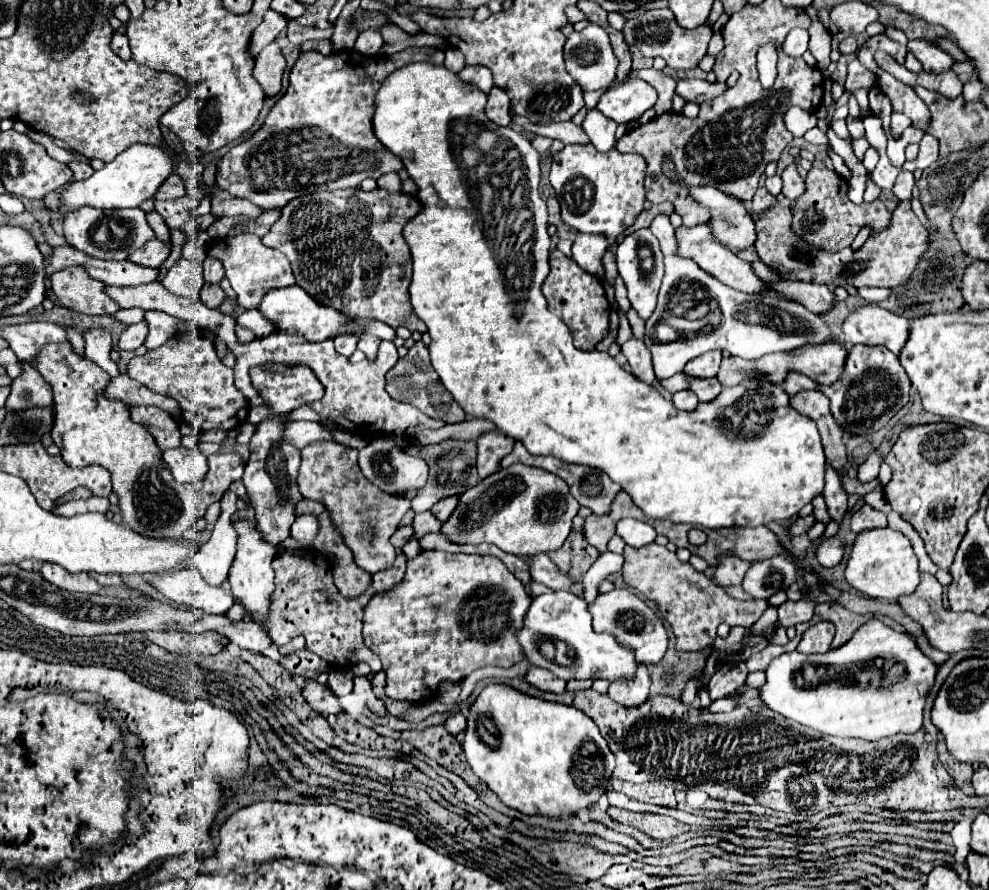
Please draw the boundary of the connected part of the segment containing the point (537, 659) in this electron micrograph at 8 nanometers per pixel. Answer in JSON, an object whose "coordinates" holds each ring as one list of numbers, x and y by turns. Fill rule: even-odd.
{"coordinates":[[555,591,555,593,539,595,533,599,533,603,525,615,525,625,517,633,517,639,519,639,521,647,525,649,525,657,533,665,549,669,555,677,559,677,563,681,569,681,569,679,605,679,605,681,613,683,619,679,633,679,635,671,637,671,637,661,635,661,633,651,623,647,615,635,595,633,591,627,591,621,593,621,593,617,591,617,589,607,587,607,583,597,577,597,577,595,567,593,567,591],[555,639,559,639,559,641,563,641,575,649,577,657,575,657,571,667,561,667,553,661,547,661,539,653,541,641,555,641]]}

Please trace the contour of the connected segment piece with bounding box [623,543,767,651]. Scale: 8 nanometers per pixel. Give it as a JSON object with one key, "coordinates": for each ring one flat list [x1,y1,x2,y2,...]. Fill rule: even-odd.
{"coordinates":[[657,543,645,547,625,547,623,579,627,585,655,601,663,617,669,621,675,633,675,647,679,651,701,651,717,637,717,625,727,623,729,627,753,627,753,623,767,609,767,601,737,601,725,593,723,587,715,585,703,573,697,573,691,563,681,563,675,553]]}

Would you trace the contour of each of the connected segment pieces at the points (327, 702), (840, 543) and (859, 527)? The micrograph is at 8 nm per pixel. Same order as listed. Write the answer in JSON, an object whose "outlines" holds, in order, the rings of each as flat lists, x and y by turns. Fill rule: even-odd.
{"outlines":[[[307,681,303,695,305,695,305,701,311,705,311,709,315,709,321,715,339,715,341,713,337,697,325,685,319,685,317,681]],[[827,539,815,549,815,555,823,567,837,567,845,555,845,541,843,539]],[[863,505,859,511,855,511,851,515,851,531,855,531,855,533,879,529,879,527,887,527,887,517,869,505]]]}

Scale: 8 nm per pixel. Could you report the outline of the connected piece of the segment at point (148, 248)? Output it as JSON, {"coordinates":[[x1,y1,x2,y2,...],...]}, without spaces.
{"coordinates":[[153,237,149,239,149,243,145,243,145,247,139,247,137,251,133,251,129,255,129,261,143,267,161,267,163,261,169,257,169,253,171,253,171,245]]}

